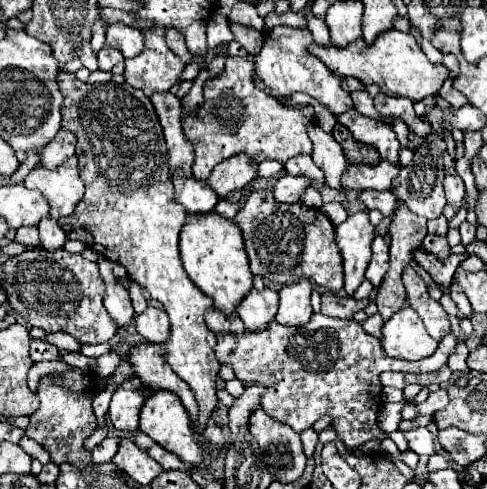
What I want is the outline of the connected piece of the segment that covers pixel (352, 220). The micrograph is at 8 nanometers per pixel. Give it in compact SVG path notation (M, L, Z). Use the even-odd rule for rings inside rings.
M356 212L336 226L336 246L344 260L344 290L348 296L364 280L366 266L370 262L370 244L374 238L374 226L368 222L368 212Z

